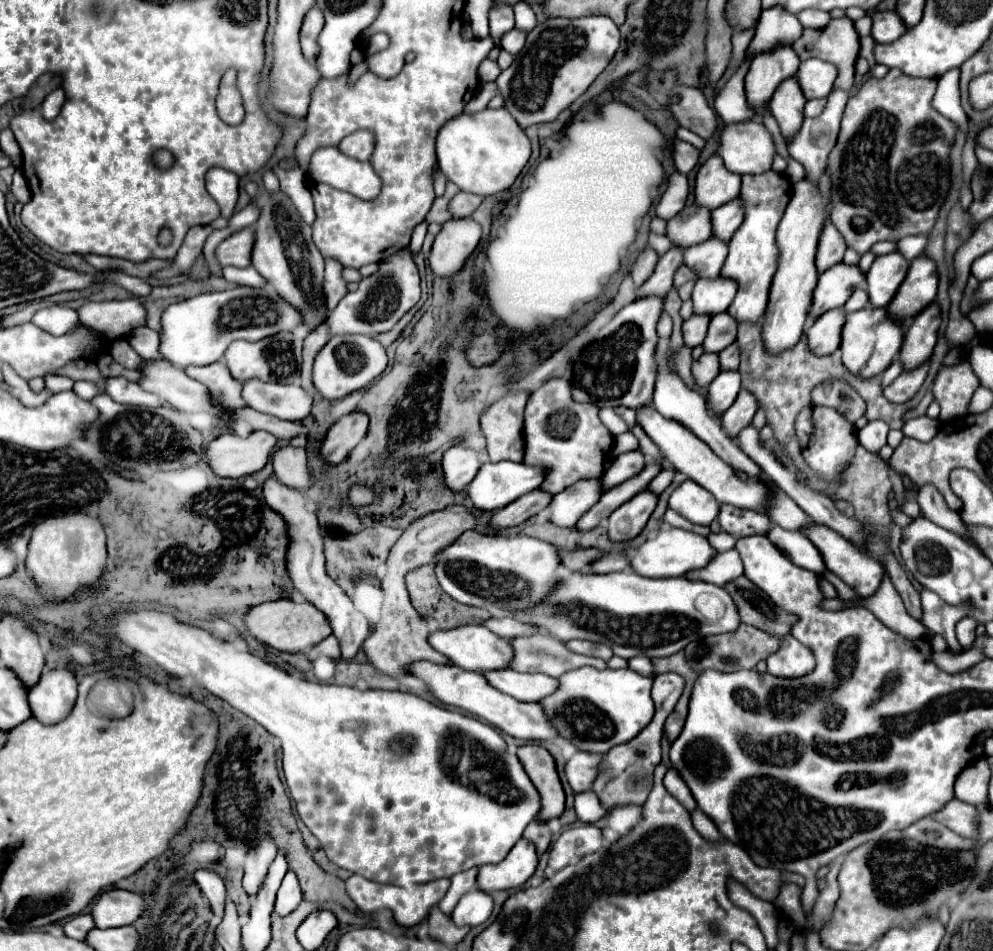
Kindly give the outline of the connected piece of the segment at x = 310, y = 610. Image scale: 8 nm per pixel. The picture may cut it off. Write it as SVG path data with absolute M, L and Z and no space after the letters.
M276 600L276 602L266 602L260 606L254 606L246 616L244 616L244 624L248 628L248 632L264 642L266 646L280 650L280 652L288 652L288 654L300 654L304 652L308 646L314 646L306 656L308 660L316 660L320 654L322 656L332 656L332 658L340 658L340 646L338 640L332 634L328 620L324 618L324 614L320 610L316 610L312 604L308 602L292 602L292 600Z

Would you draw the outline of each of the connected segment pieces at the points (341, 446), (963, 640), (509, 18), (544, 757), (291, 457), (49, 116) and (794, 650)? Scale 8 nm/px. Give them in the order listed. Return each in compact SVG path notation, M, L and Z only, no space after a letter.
M350 412L340 418L324 436L320 446L320 458L328 466L338 466L348 452L366 436L368 416L362 412Z
M962 618L956 624L956 638L962 648L970 648L970 644L976 640L974 630L976 630L976 620L972 620L972 618Z
M496 6L490 10L490 36L494 44L500 48L500 36L514 28L514 12L510 6Z
M526 744L518 748L518 758L542 796L542 810L538 818L550 820L560 816L564 810L564 790L552 754L542 746Z
M288 444L278 446L276 452L272 452L272 464L276 478L286 486L292 486L296 490L306 490L312 486L312 476L306 466L304 448L294 448Z
M56 88L54 92L50 92L50 94L46 96L46 100L42 102L42 108L40 108L40 110L42 110L42 116L44 116L46 120L54 120L54 118L58 116L64 100L66 100L66 94L64 94L62 88Z
M786 636L780 650L766 658L768 672L780 678L798 678L814 670L814 656L810 648L800 644L794 636Z

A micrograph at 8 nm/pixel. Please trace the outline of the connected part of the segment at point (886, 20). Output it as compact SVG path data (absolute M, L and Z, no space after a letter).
M892 10L872 12L872 38L880 44L894 42L906 32L904 22Z

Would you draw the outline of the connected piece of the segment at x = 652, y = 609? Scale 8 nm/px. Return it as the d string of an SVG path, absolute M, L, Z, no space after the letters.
M622 570L614 574L580 574L572 572L568 574L556 590L544 600L538 608L532 608L526 614L516 614L520 620L536 624L550 634L554 634L560 640L592 640L602 642L612 648L616 656L622 656L626 660L634 656L672 656L680 650L684 650L692 640L706 638L710 634L724 634L734 632L736 626L740 626L740 612L734 604L734 600L728 596L728 592L716 584L708 584L702 580L688 580L688 578L644 578L636 572Z

